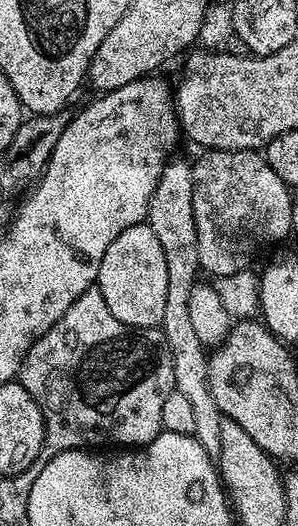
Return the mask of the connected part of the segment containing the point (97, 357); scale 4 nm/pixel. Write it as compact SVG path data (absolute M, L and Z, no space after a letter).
M97 288L85 290L68 312L32 344L18 369L17 381L42 409L46 420L44 446L50 452L145 446L162 433L160 411L164 409L164 399L174 389L172 356L161 329L129 326L116 320L116 316L108 312L108 304L104 304L104 296Z

